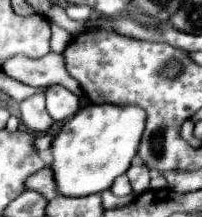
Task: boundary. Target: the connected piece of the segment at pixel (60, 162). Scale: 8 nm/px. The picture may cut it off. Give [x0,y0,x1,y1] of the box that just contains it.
[51,104,145,198]

